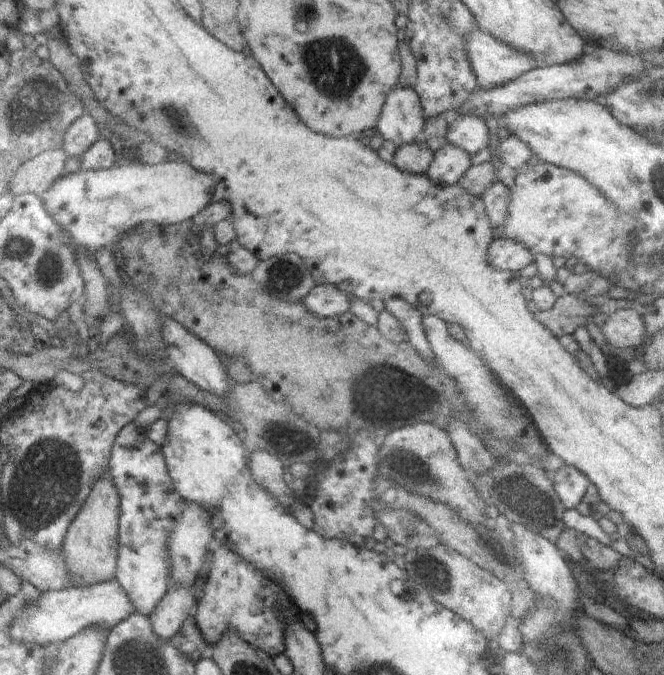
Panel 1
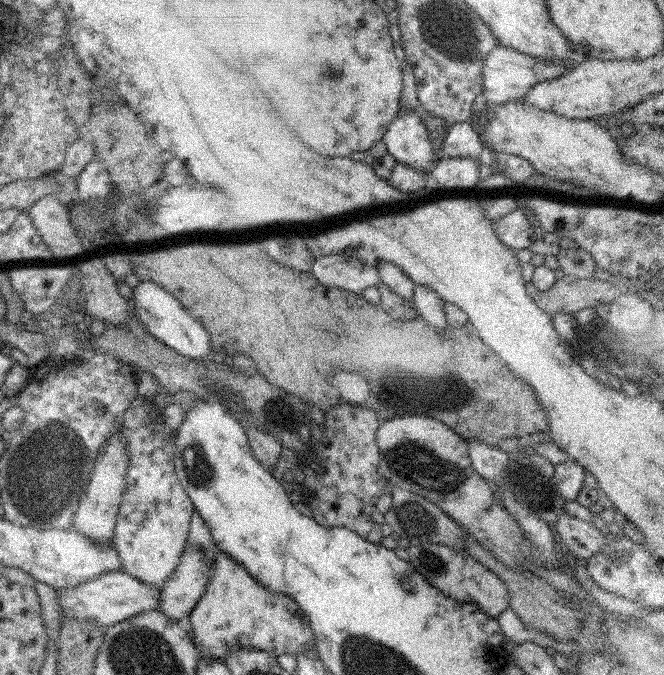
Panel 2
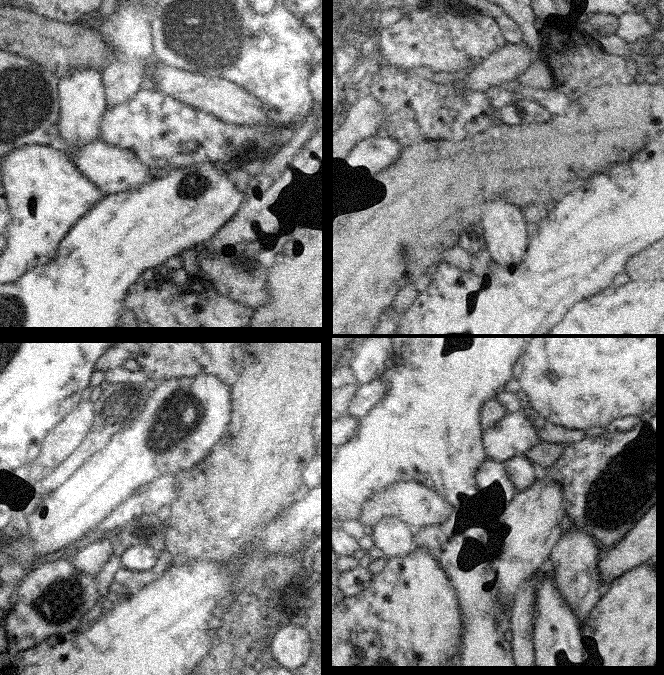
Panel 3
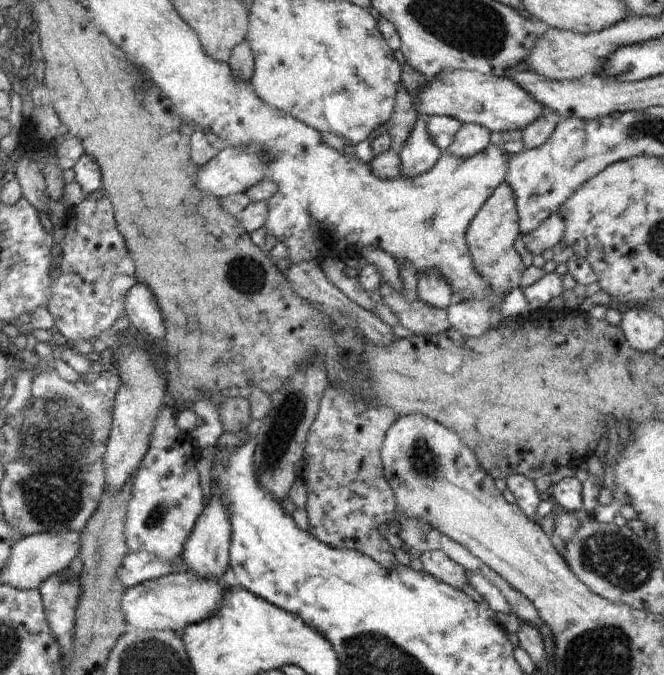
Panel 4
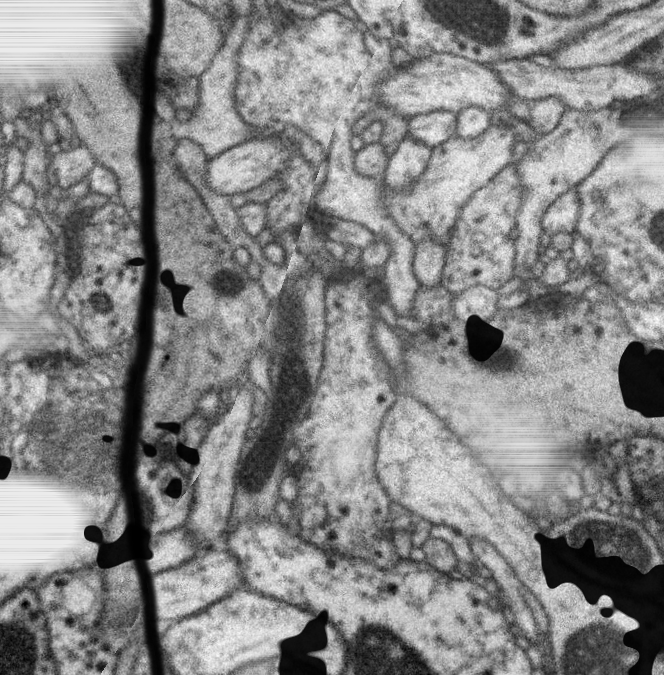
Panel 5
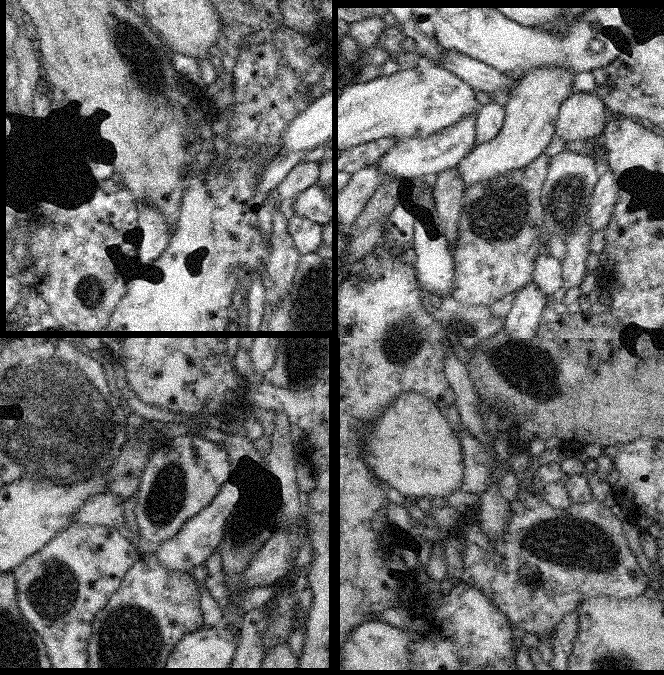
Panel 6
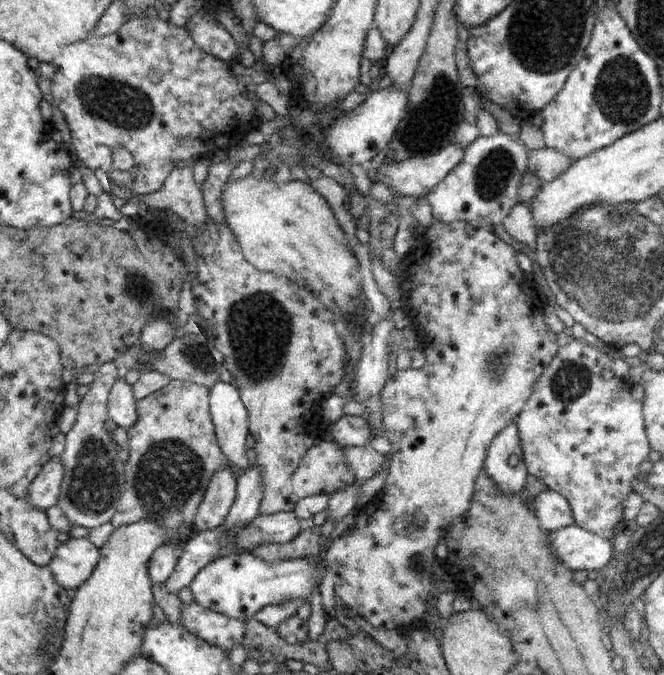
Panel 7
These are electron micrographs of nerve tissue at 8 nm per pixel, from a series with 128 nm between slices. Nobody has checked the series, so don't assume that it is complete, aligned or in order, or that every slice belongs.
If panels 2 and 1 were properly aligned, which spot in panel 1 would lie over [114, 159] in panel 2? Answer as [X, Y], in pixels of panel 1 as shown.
[113, 143]

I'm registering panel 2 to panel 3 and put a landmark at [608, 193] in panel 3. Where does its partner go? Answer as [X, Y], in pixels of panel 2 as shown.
[159, 98]

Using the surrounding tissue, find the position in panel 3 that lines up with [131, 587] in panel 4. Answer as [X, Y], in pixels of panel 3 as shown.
[99, 96]

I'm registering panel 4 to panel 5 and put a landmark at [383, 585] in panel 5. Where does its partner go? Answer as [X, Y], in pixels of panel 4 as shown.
[387, 594]

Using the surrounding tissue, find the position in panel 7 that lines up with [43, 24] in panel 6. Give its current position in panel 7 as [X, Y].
[600, 653]

